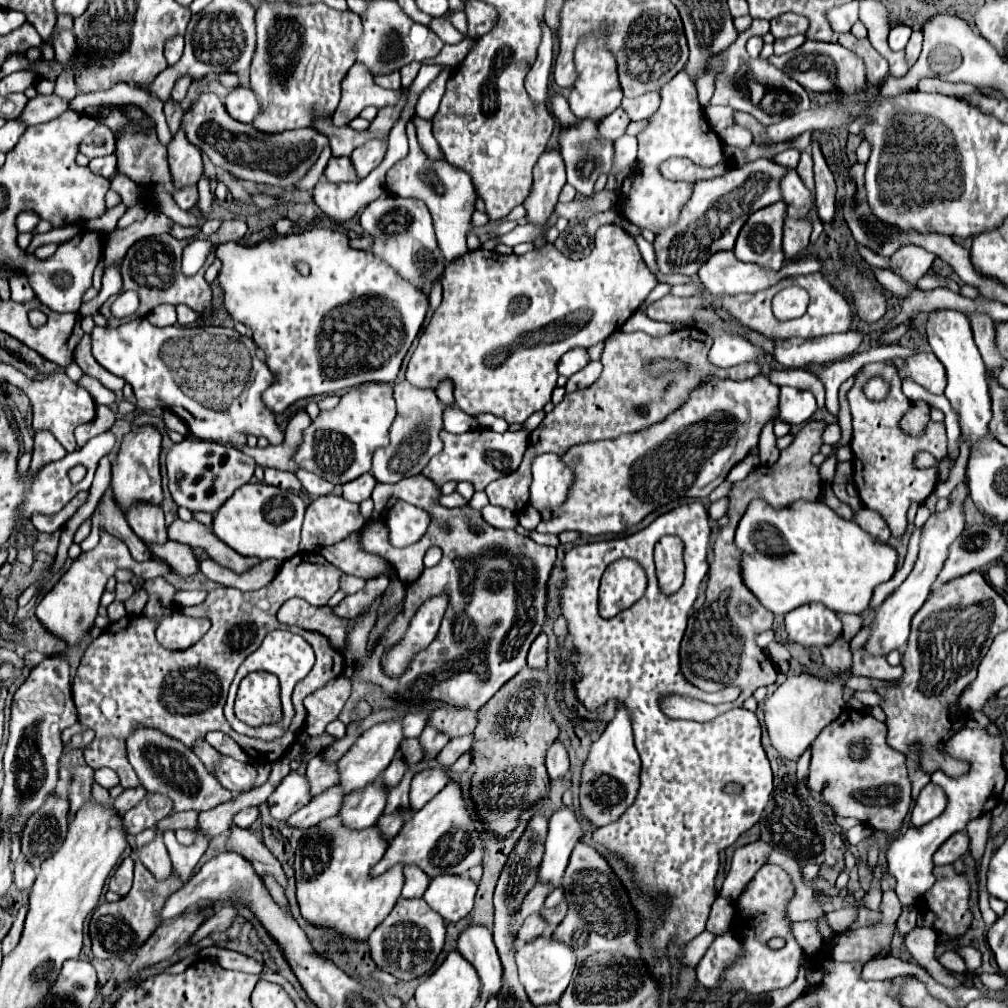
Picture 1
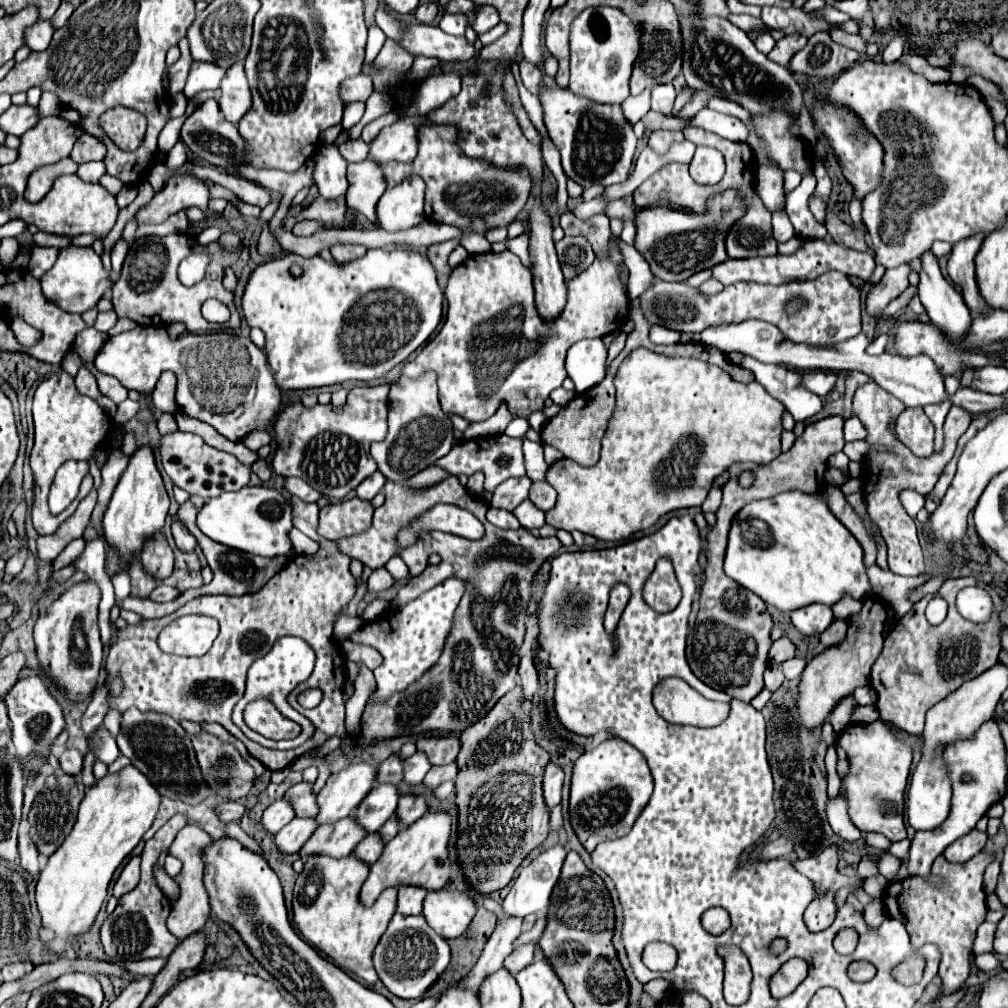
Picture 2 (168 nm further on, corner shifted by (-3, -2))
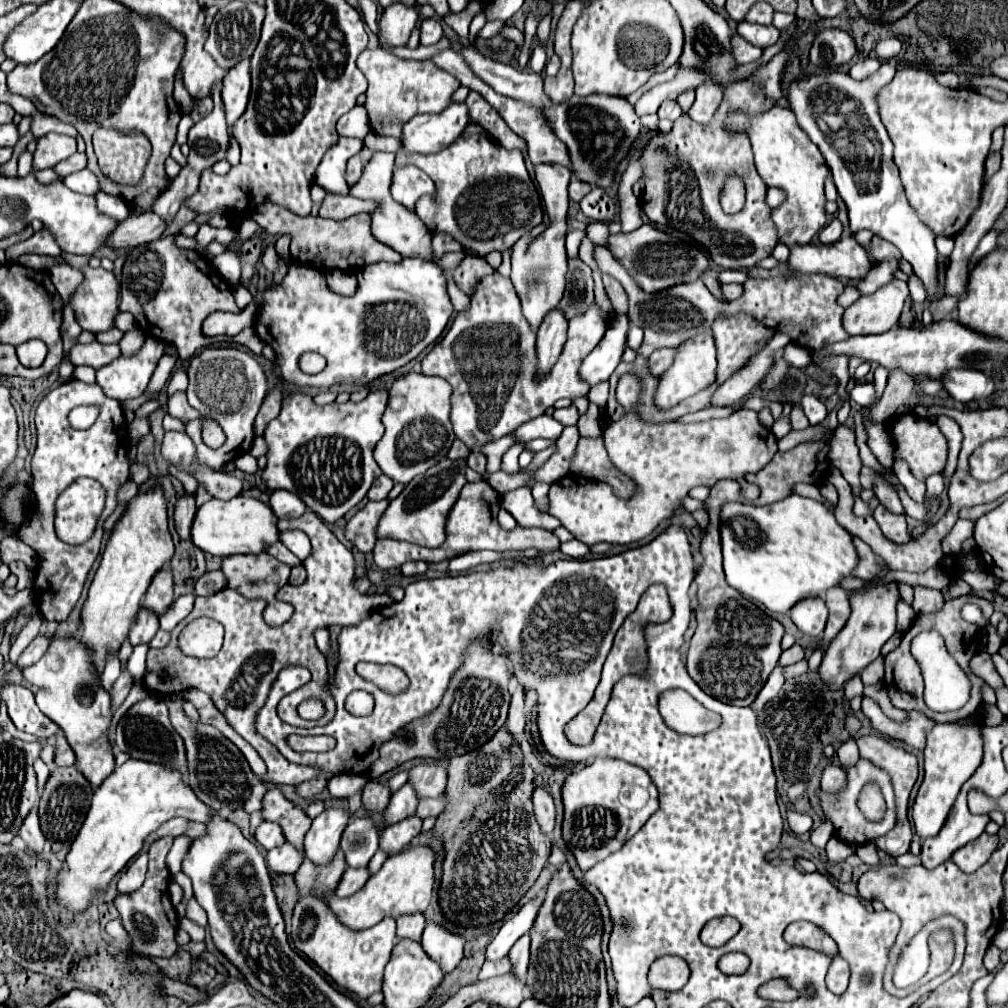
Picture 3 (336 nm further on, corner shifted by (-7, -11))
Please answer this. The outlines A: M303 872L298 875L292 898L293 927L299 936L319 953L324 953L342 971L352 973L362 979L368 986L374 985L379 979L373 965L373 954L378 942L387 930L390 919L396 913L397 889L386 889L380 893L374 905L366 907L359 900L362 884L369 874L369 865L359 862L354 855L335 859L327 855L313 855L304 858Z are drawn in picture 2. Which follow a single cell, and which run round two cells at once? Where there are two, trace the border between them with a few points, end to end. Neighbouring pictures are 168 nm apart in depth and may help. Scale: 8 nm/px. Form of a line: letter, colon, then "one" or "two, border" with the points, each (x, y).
A: one

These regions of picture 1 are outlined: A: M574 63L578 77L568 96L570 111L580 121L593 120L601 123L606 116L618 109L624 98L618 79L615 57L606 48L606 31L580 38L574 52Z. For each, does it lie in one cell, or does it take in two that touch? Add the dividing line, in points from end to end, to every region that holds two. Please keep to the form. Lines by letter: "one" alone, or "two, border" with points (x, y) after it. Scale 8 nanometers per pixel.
A: one

